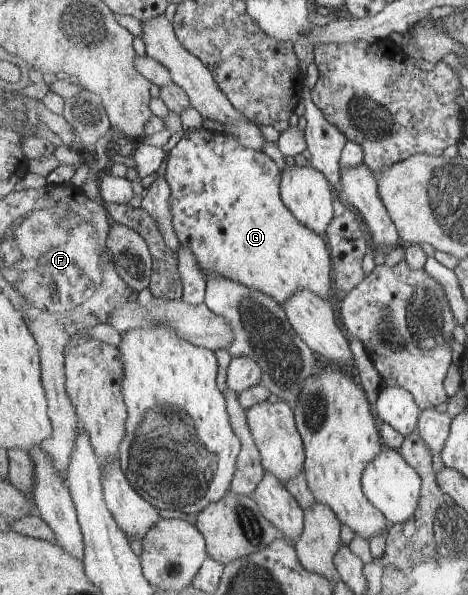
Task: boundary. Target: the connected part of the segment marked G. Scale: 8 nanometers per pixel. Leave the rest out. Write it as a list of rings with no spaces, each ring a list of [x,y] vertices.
[[[203,128],[192,132],[184,132],[176,146],[169,151],[166,165],[165,176],[172,189],[171,207],[175,231],[177,232],[181,245],[189,246],[195,252],[197,261],[202,267],[206,279],[209,279],[211,275],[217,277],[218,273],[219,276],[225,276],[226,278],[250,287],[252,290],[257,290],[274,297],[283,307],[287,300],[292,299],[295,292],[301,292],[303,290],[314,291],[324,298],[331,297],[334,293],[335,285],[334,278],[331,277],[331,273],[333,273],[333,267],[331,267],[333,260],[332,253],[329,253],[329,247],[327,247],[328,243],[323,241],[323,236],[320,233],[317,233],[309,226],[303,225],[286,206],[286,202],[282,198],[281,189],[282,169],[277,167],[277,163],[269,155],[265,155],[262,150],[245,147],[233,134],[228,132],[212,132],[211,130]]]

